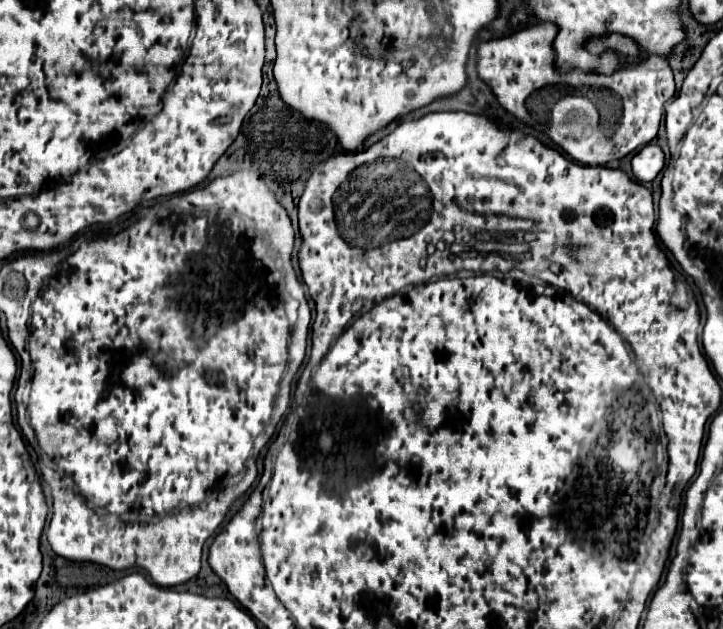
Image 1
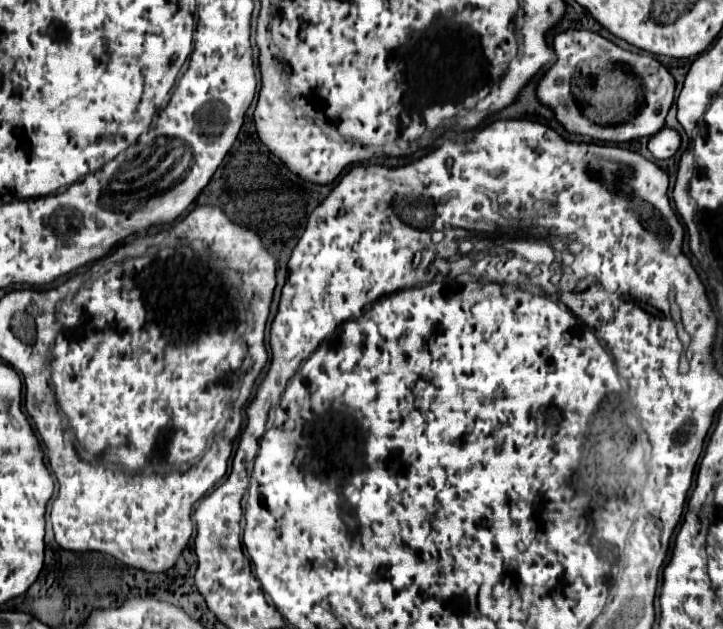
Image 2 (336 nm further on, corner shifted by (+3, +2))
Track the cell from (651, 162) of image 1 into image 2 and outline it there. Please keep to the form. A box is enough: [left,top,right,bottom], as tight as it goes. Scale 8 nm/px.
[648,128,680,158]

